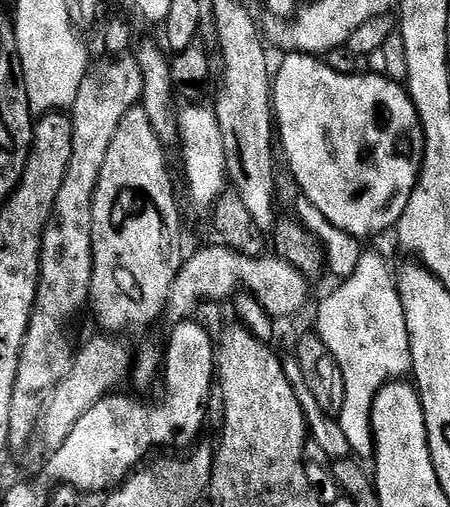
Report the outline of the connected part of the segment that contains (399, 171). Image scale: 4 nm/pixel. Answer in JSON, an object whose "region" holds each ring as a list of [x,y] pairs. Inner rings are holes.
{"region":[[[287,54],[283,56],[283,65],[278,65],[273,76],[273,115],[277,125],[277,140],[281,150],[287,154],[289,170],[297,178],[302,199],[308,200],[333,226],[345,230],[350,236],[364,238],[363,236],[379,236],[396,227],[405,214],[405,206],[409,206],[409,198],[419,181],[419,170],[423,166],[423,127],[417,114],[417,106],[413,106],[411,95],[407,93],[406,87],[395,80],[390,80],[387,74],[360,74],[357,76],[346,76],[329,70],[329,66],[322,59],[311,55]]]}

